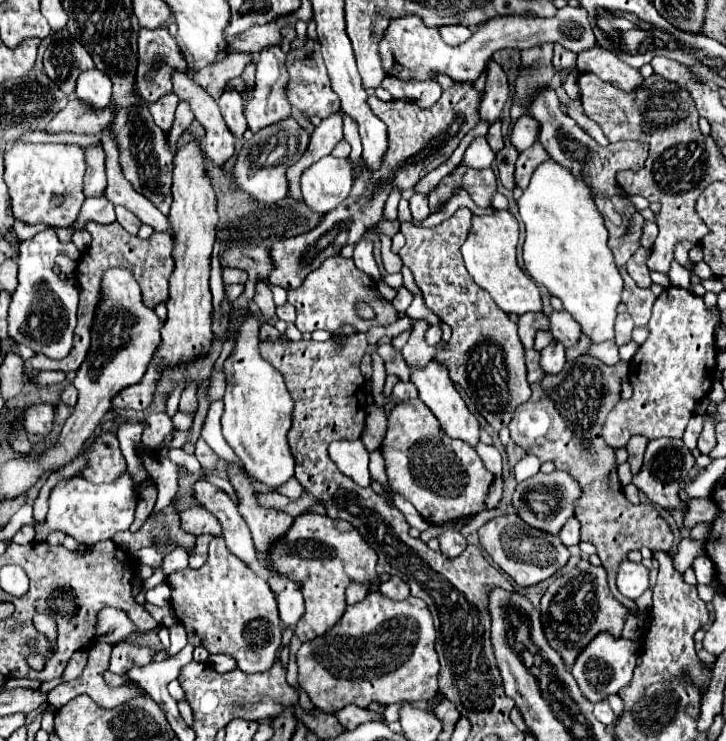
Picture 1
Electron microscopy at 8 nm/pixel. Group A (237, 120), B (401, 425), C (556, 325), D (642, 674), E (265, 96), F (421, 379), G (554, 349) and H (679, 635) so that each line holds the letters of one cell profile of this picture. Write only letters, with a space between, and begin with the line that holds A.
A
B
C
D H
E
F
G

